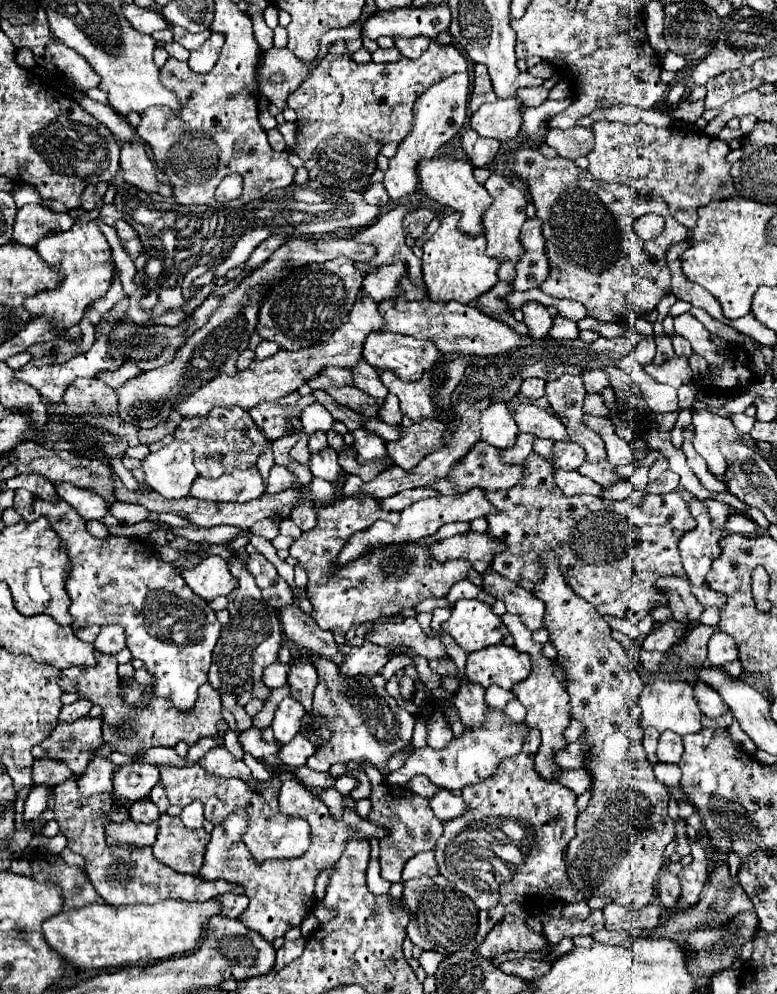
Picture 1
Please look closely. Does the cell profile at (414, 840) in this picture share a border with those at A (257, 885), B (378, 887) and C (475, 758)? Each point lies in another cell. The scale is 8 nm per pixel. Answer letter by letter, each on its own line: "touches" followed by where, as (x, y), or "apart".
A: touches (377, 826)
B: touches (379, 865)
C: touches (395, 785)

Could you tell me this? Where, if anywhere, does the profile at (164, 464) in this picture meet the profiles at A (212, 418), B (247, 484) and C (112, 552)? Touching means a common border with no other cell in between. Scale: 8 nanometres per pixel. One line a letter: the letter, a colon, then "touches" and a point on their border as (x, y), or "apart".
A: touches (191, 446)
B: touches (191, 485)
C: apart

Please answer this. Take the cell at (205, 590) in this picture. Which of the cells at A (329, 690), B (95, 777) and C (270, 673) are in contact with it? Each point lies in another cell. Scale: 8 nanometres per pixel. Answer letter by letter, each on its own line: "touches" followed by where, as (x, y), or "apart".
A: apart
B: apart
C: apart

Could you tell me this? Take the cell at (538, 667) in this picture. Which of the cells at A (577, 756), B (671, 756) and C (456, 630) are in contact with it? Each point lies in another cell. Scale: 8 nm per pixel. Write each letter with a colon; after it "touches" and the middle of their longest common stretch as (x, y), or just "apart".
A: touches (554, 754)
B: apart
C: touches (507, 630)

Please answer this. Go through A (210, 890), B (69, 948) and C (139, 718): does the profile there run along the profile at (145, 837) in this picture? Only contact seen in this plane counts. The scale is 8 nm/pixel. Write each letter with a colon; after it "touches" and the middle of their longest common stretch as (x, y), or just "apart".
A: touches (120, 844)
B: apart
C: apart

